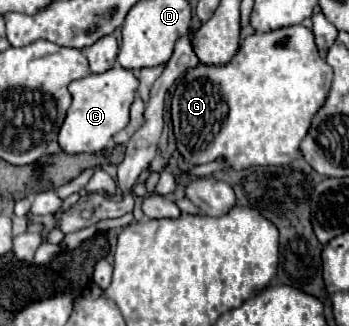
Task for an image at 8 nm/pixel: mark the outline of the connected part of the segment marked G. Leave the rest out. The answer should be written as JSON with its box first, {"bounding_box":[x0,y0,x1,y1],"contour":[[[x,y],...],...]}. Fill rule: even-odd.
{"bounding_box":[171,26,333,170],"contour":[[[287,26],[265,34],[251,34],[229,64],[191,68],[183,78],[183,86],[175,88],[171,120],[177,152],[189,164],[207,164],[225,158],[227,166],[235,170],[243,170],[245,166],[289,164],[301,156],[301,140],[309,132],[313,114],[323,106],[331,80],[333,70],[325,60],[321,60],[309,28]]]}

